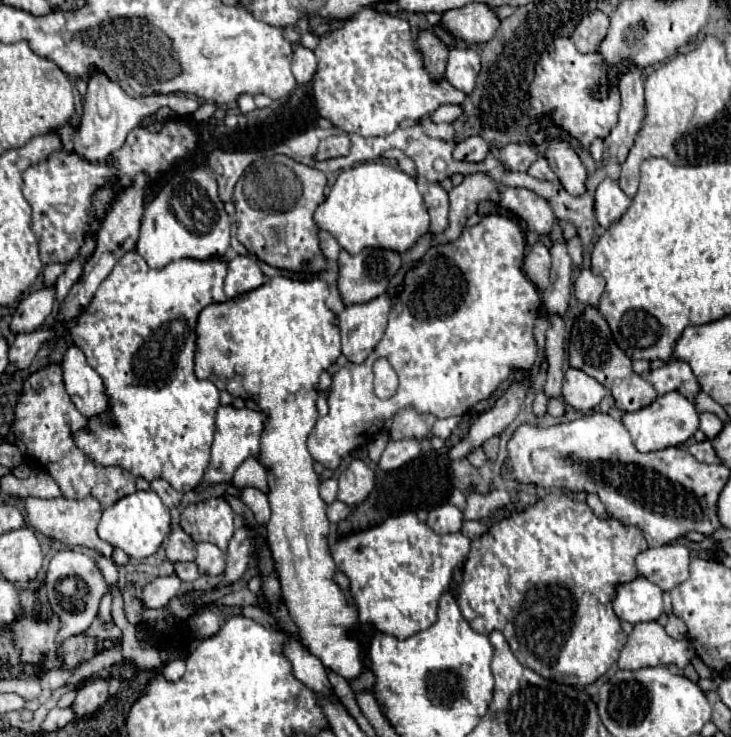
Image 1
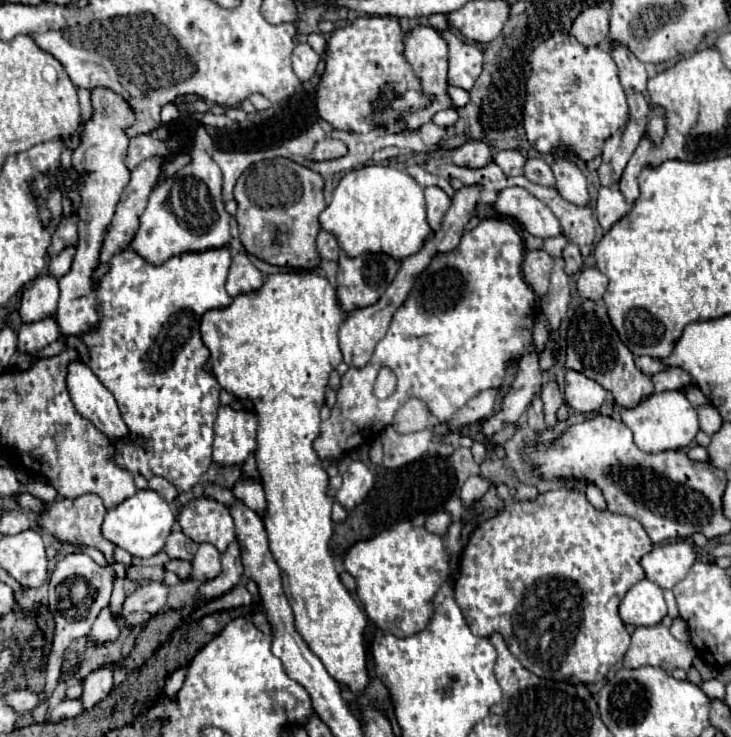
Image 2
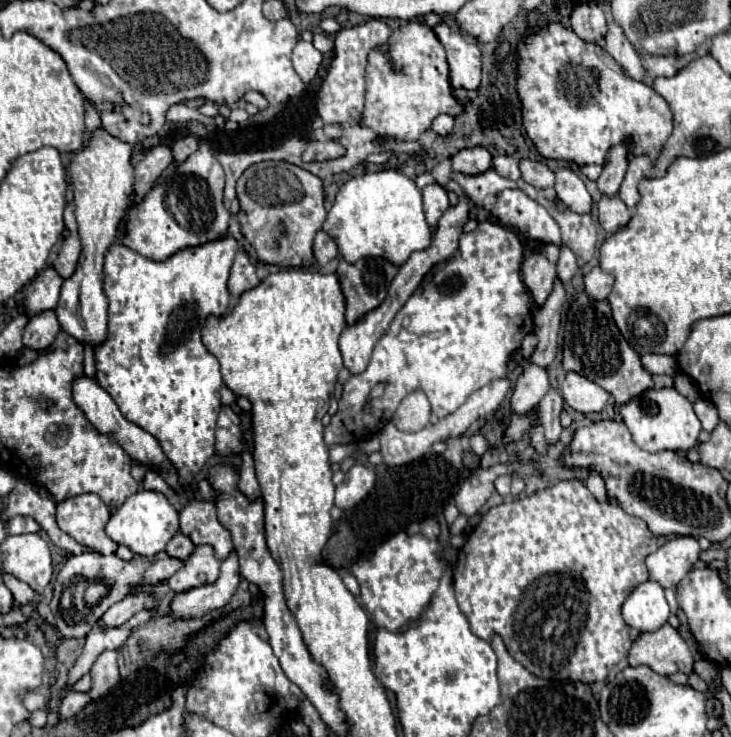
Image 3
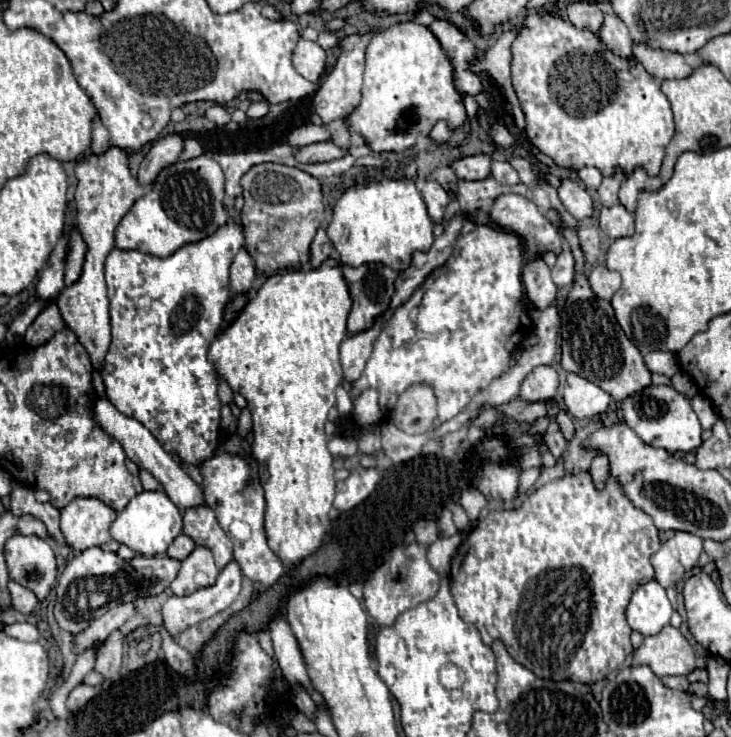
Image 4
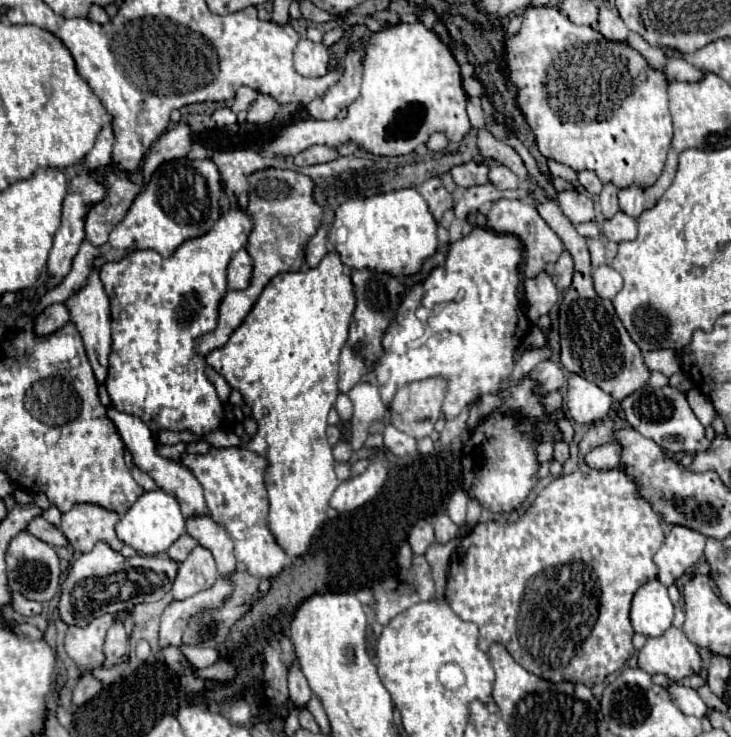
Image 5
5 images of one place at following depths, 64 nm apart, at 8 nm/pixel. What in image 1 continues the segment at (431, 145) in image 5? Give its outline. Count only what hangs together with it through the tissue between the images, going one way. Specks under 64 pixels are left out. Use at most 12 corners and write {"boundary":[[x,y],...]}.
{"boundary":[[442,104],[432,122],[454,122],[462,114],[460,106]]}

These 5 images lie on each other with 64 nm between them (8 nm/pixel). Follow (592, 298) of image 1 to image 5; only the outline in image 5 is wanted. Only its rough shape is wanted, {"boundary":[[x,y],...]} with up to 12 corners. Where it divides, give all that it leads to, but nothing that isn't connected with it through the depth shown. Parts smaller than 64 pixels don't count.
{"boundary":[[612,266],[596,268],[594,288],[612,300],[624,286]]}

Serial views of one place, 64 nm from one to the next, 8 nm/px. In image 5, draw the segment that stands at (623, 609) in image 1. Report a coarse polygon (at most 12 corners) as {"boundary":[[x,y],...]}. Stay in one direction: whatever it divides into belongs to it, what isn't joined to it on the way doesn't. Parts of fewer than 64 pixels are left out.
{"boundary":[[660,580],[640,586],[632,600],[634,632],[662,636],[674,604]]}

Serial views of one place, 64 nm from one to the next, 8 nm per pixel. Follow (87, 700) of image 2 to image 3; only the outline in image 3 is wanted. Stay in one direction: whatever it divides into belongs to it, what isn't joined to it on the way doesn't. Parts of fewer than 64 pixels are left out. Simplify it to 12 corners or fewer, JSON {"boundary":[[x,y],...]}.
{"boundary":[[120,650],[94,662],[90,696],[104,696],[118,680]]}

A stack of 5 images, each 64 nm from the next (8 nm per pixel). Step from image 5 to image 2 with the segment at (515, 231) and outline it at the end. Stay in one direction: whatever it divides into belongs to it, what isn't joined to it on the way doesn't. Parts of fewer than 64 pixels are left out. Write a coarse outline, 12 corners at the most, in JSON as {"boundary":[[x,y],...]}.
{"boundary":[[524,188],[500,192],[494,210],[538,238],[562,232]]}

